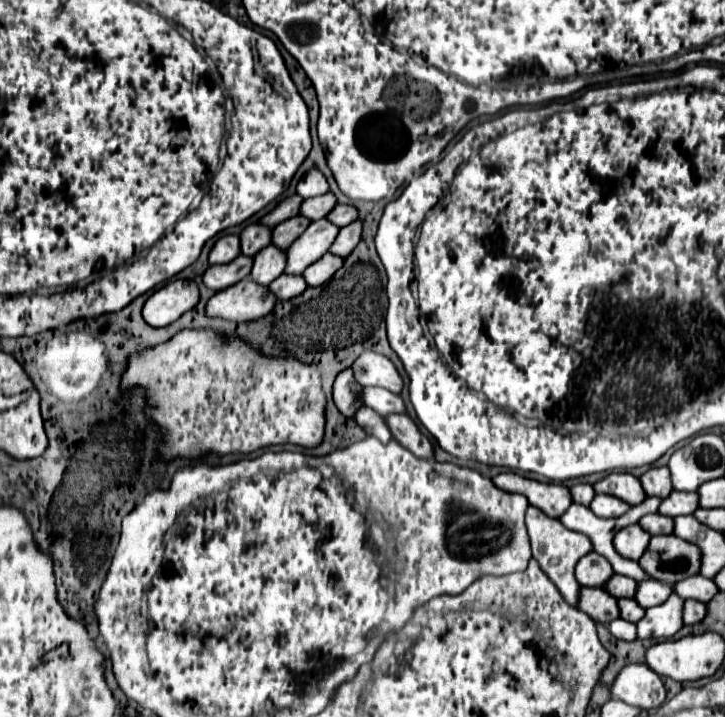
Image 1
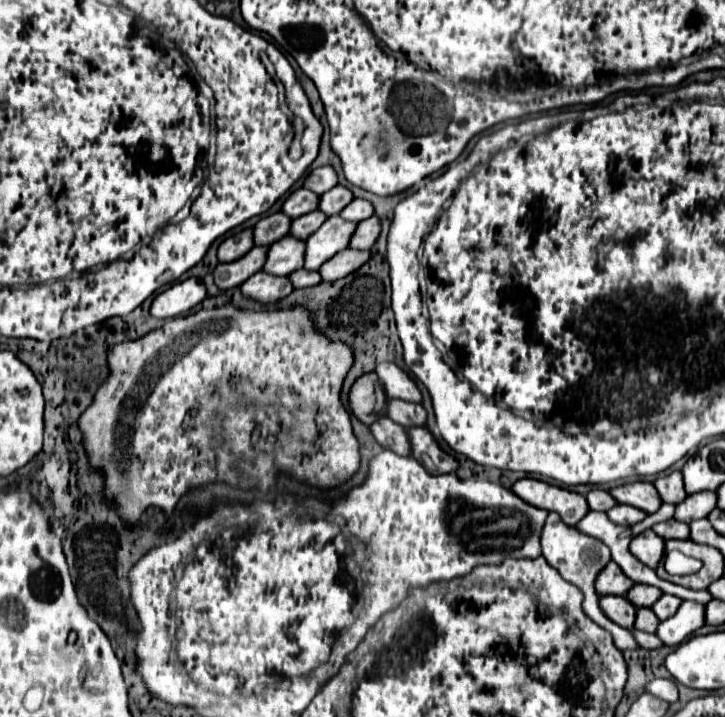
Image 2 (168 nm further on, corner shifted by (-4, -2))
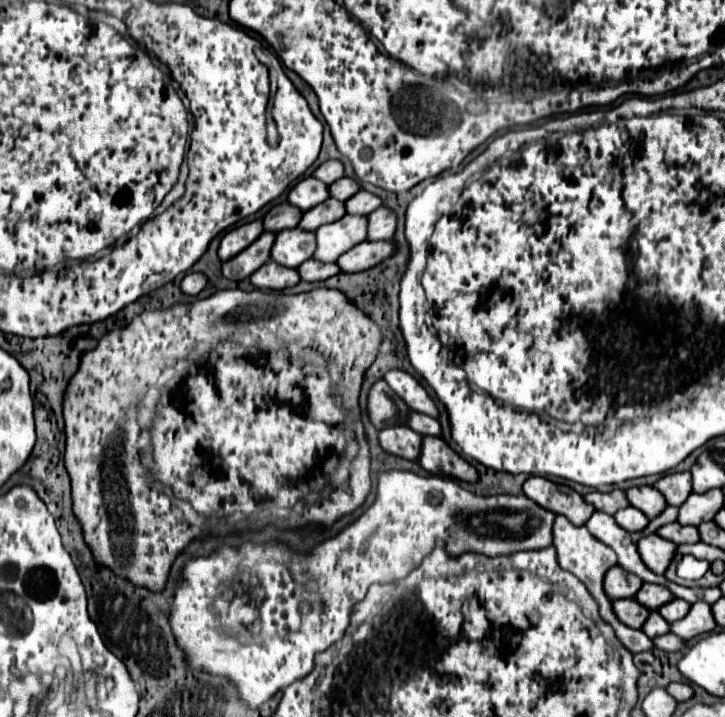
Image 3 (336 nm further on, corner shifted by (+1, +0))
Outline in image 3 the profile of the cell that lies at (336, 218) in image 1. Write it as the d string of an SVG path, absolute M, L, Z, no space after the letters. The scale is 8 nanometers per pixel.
M360 189L344 205L346 205L346 213L350 213L350 215L370 215L374 209L378 209L382 205L382 201L376 195Z

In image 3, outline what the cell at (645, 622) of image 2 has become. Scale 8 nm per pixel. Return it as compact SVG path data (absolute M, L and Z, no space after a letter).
M650 611L650 617L648 617L648 619L644 621L644 625L642 625L642 631L644 631L650 639L668 633L668 629L670 629L670 625L666 623L666 619L662 619L662 615L660 615L658 611Z

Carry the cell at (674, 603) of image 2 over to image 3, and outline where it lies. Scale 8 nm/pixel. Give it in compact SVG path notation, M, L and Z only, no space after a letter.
M674 599L674 601L666 603L666 605L662 605L662 607L658 609L658 613L660 613L668 623L672 623L672 621L682 619L682 617L688 613L688 609L690 609L690 603L682 601L682 599Z

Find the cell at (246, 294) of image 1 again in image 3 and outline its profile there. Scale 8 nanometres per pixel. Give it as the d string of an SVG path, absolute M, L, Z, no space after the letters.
M274 261L264 263L260 269L256 269L250 275L250 283L258 289L286 289L286 287L294 287L300 281L298 271L296 269L288 269L282 265L276 265Z

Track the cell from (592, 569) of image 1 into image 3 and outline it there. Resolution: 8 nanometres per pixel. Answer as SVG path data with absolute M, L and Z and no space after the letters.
M618 565L610 567L606 577L604 577L604 591L606 591L608 599L612 599L612 601L634 597L640 587L642 587L642 579L624 571Z

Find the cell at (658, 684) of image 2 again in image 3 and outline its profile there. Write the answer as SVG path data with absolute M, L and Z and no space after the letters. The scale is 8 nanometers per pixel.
M670 683L666 685L666 691L676 699L676 701L686 701L692 697L692 687L688 683Z

